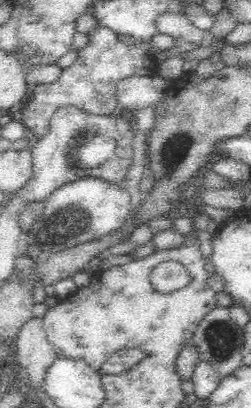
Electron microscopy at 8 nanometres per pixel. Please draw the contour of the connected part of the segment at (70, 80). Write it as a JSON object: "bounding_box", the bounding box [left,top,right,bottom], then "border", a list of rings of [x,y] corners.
{"bounding_box":[16,24,156,137],"border":[[[97,24],[88,33],[89,43],[79,49],[76,61],[62,71],[62,75],[49,84],[36,84],[31,87],[29,98],[18,108],[16,115],[26,125],[31,137],[40,137],[48,131],[50,118],[63,105],[74,105],[96,115],[110,115],[119,112],[118,98],[115,94],[115,83],[123,77],[140,74],[150,75],[156,71],[155,59],[151,45],[144,39],[134,43],[120,41],[116,30]]]}

